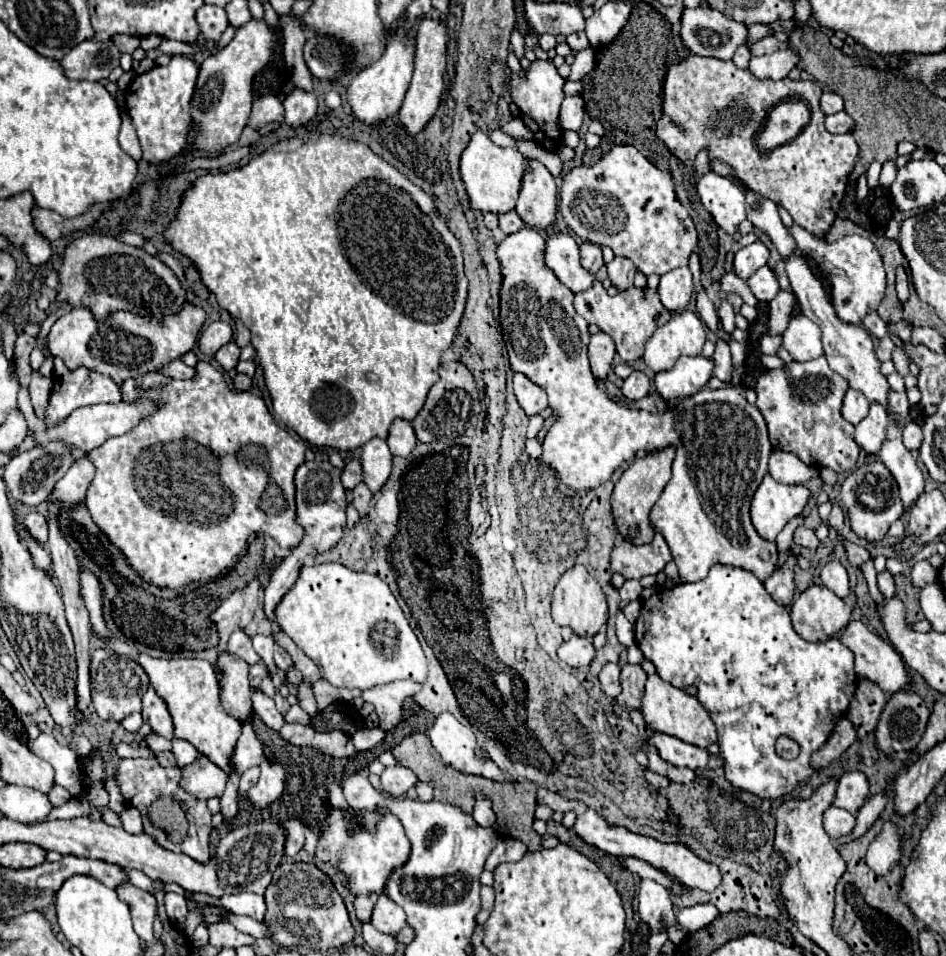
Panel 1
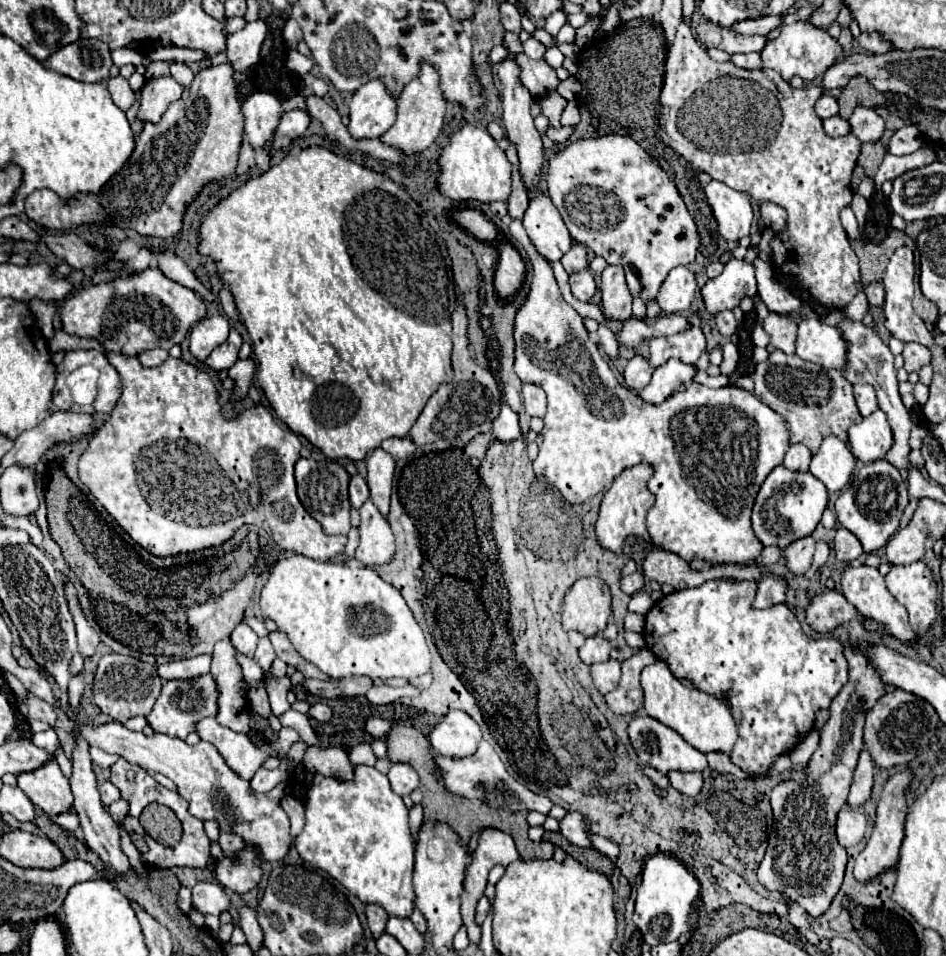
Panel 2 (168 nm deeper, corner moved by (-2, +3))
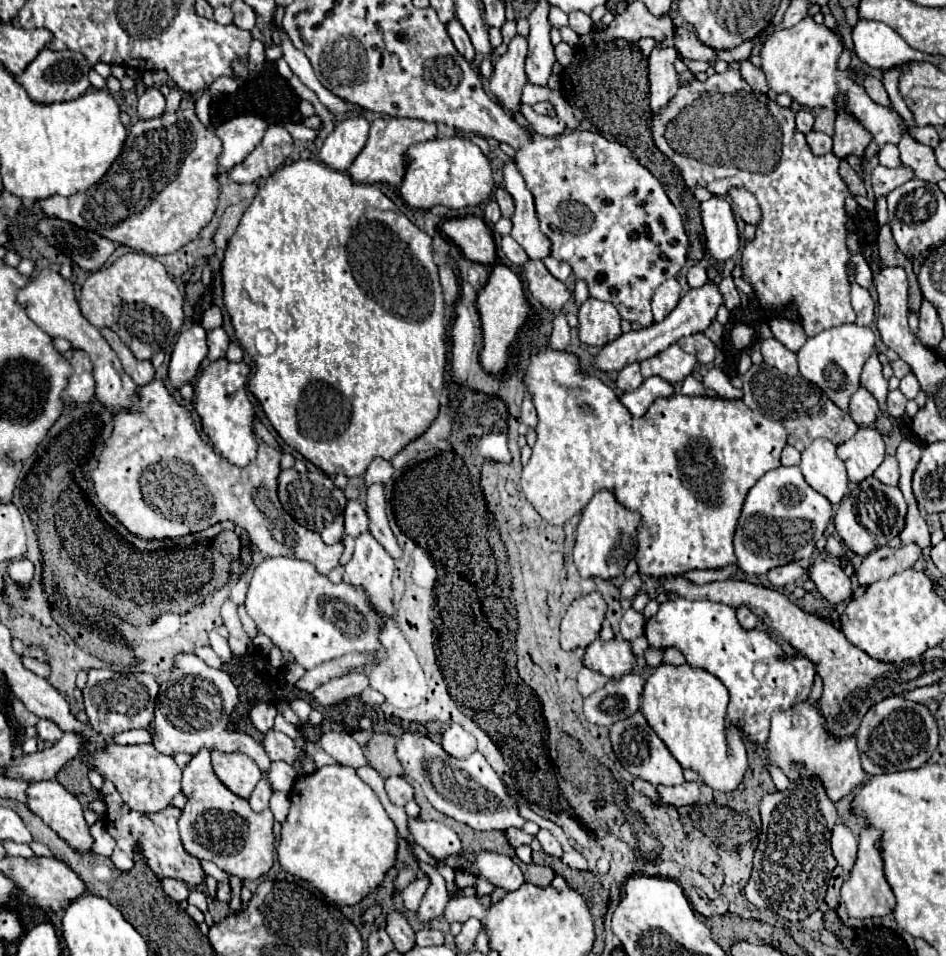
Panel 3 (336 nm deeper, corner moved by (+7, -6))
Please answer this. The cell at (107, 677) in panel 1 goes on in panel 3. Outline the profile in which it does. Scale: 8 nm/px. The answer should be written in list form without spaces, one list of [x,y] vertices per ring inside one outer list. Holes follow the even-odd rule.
[[[89,670],[87,686],[83,688],[85,714],[93,730],[105,738],[111,738],[117,732],[135,730],[135,728],[147,730],[149,724],[153,722],[153,708],[155,708],[157,692],[159,692],[159,684],[147,672],[123,674],[123,672],[113,672],[113,670]]]

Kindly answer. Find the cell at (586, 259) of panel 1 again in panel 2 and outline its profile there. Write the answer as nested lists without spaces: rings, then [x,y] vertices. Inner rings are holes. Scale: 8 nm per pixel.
[[[574,243],[572,249],[562,257],[562,265],[568,273],[580,273],[590,267],[588,259],[588,249],[582,247],[582,243]]]

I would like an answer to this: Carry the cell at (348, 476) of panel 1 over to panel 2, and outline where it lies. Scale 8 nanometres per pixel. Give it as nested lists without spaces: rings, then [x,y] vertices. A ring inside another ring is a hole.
[[[358,473],[352,475],[352,477],[350,477],[350,503],[352,503],[352,507],[358,509],[368,497],[370,497],[370,493],[368,493],[366,479],[360,477]]]

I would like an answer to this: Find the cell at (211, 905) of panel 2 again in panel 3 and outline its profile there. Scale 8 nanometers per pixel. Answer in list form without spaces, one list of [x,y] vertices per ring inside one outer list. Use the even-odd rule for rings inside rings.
[[[163,878],[163,880],[161,880],[161,886],[163,886],[165,894],[167,894],[169,898],[173,898],[175,902],[183,902],[183,900],[187,900],[187,896],[189,896],[189,886],[187,886],[185,882],[181,882],[181,880]]]

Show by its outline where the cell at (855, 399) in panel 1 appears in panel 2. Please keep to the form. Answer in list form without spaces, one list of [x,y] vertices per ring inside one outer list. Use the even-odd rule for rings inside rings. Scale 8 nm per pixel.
[[[854,385],[854,399],[862,417],[868,417],[872,411],[878,409],[872,385]]]

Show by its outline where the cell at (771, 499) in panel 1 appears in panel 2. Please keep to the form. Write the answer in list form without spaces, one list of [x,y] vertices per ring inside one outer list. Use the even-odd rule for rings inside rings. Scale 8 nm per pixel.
[[[778,465],[766,477],[756,495],[752,509],[752,529],[762,545],[786,547],[792,541],[806,537],[816,529],[826,505],[828,491],[822,481],[818,481],[812,473],[796,473],[788,471],[784,465]]]

